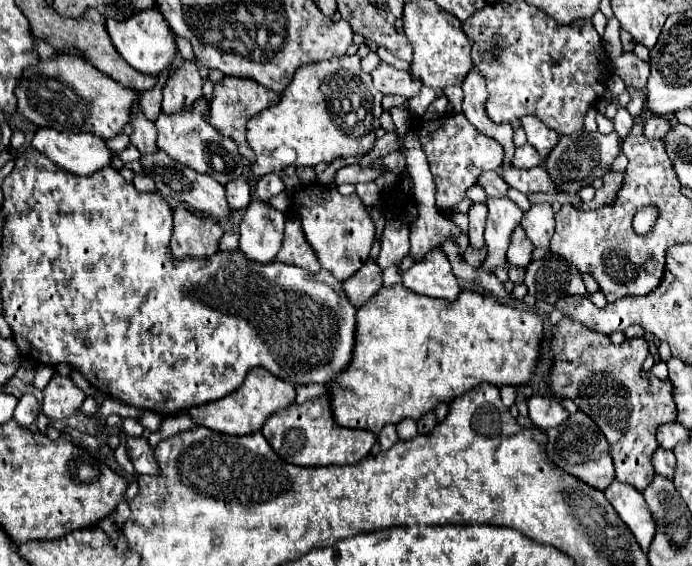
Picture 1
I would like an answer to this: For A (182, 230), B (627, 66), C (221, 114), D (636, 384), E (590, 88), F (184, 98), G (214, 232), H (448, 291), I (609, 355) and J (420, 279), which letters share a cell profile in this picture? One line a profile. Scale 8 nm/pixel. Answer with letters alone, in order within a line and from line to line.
A G
B
C
D I
E
F
H J

